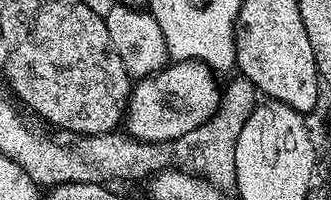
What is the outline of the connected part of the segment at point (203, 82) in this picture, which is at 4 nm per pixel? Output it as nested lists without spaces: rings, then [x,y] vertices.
[[[180,60],[171,63],[153,76],[141,77],[131,87],[130,102],[126,106],[124,128],[136,140],[143,140],[149,144],[166,144],[169,140],[180,138],[188,134],[188,130],[196,130],[204,122],[214,117],[218,105],[222,103],[223,93],[220,91],[220,80],[213,68],[199,60]]]

